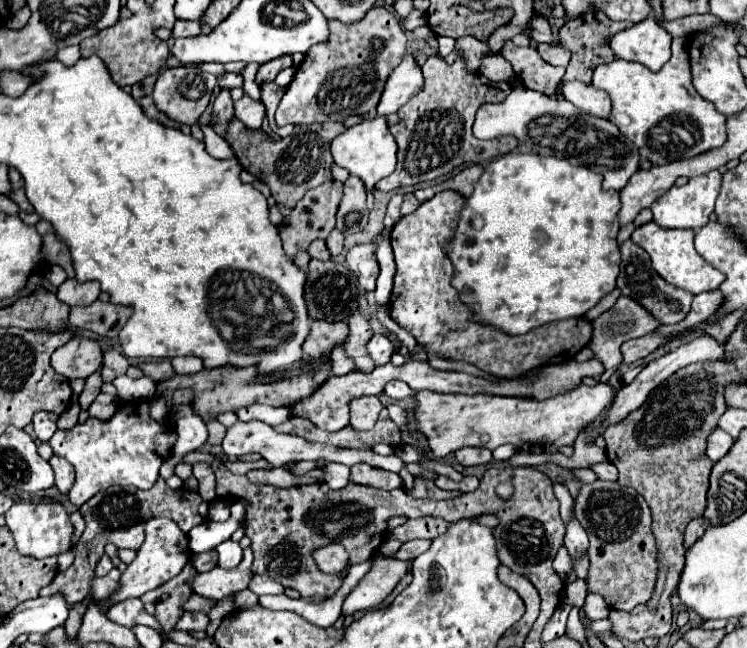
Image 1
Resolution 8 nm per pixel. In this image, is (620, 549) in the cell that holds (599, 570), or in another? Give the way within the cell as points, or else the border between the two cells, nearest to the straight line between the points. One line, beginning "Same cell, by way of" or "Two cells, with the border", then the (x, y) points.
Same cell, by way of (609, 556)

